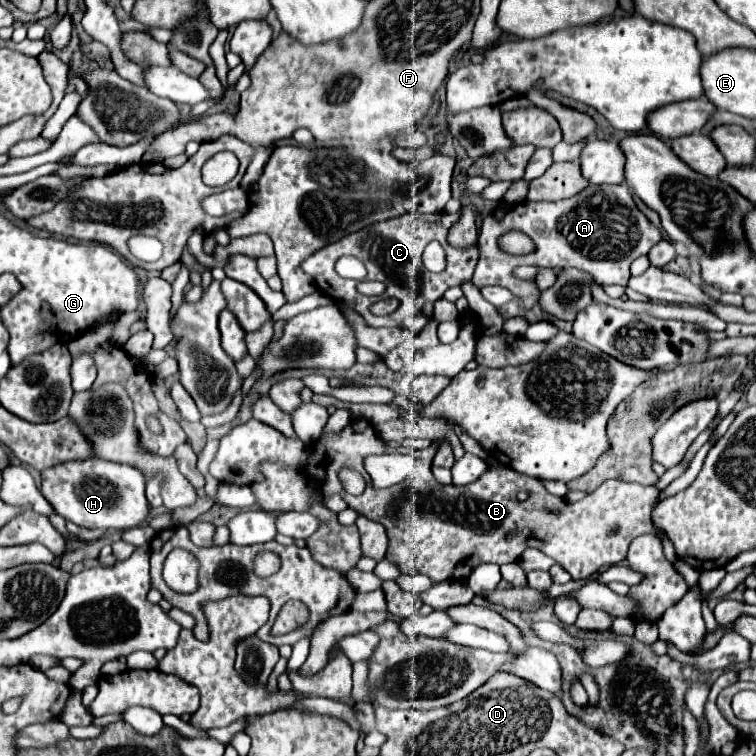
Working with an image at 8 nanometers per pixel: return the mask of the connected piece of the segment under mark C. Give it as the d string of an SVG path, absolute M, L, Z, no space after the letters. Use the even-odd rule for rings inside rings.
M437 212L437 214L403 214L385 222L377 222L371 224L359 232L353 232L351 236L345 236L339 242L333 242L325 248L321 248L319 252L315 252L313 256L309 256L301 268L313 276L319 292L323 292L325 296L333 298L335 302L355 302L355 310L359 314L363 314L363 318L367 320L369 326L375 328L401 328L401 330L411 330L411 332L419 332L425 328L425 324L431 320L433 316L433 304L445 294L447 288L451 286L459 286L463 280L471 280L475 264L479 260L479 248L475 246L467 246L467 248L455 248L447 242L449 236L449 228L453 226L453 222L459 218L459 214L445 214L445 212ZM437 240L441 242L441 246L447 252L447 268L439 274L429 272L423 262L421 262L421 254L423 248L431 242ZM343 254L355 254L357 258L361 258L367 266L367 280L379 280L383 284L387 284L385 294L369 298L369 296L361 296L357 294L355 286L357 280L345 280L339 278L333 270L335 262L339 256ZM383 298L397 298L401 304L399 308L389 314L389 316L373 316L367 306L371 306L377 300Z

